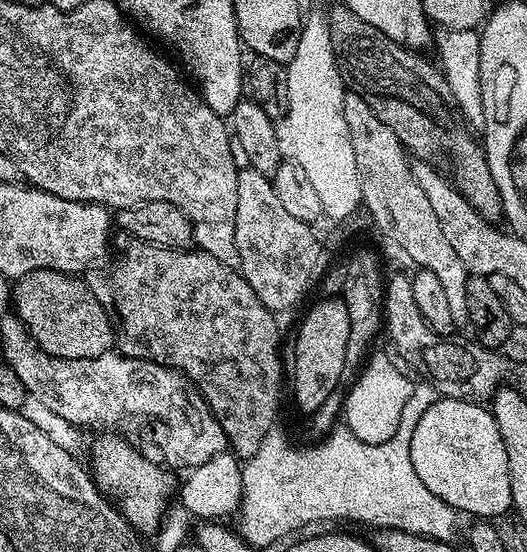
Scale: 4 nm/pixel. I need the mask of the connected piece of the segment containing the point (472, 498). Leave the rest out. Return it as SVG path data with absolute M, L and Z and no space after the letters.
M448 397L433 403L433 407L429 407L425 415L421 415L417 431L413 431L409 455L421 483L425 483L425 487L429 487L433 495L449 503L460 514L472 513L470 516L475 519L494 519L502 517L511 509L509 459L505 455L505 443L501 443L501 431L497 431L497 421L493 419L486 404Z

